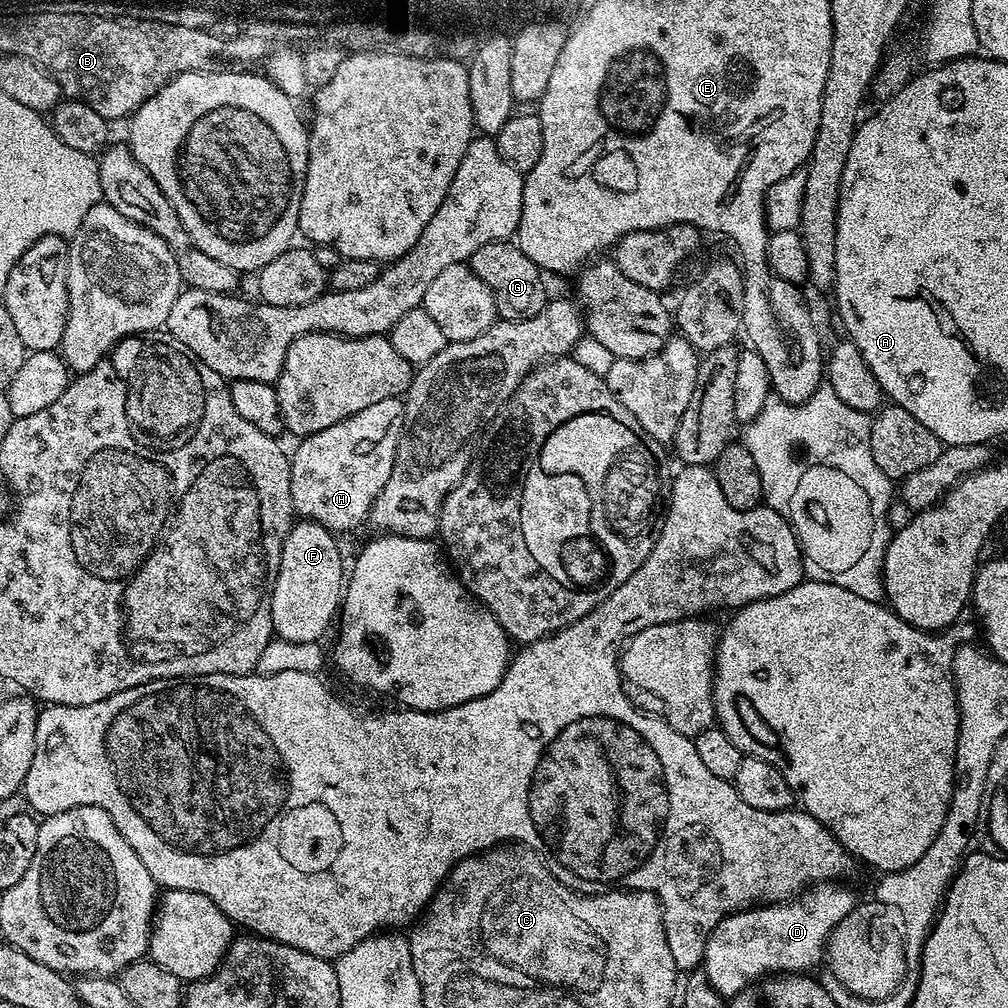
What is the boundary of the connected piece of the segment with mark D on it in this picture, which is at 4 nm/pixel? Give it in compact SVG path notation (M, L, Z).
M825 882L813 885L787 902L733 912L712 928L702 971L725 998L736 996L752 986L748 984L773 974L811 973L811 968L825 963L828 937L857 903L858 897L844 882Z

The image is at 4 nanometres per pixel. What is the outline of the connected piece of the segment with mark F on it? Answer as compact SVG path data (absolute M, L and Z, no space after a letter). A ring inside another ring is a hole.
M311 522L293 523L288 531L286 542L282 546L282 558L278 566L278 578L272 591L272 631L277 637L286 642L320 642L323 641L324 631L333 627L342 607L342 597L346 587L346 564L340 553L337 537L329 528Z

